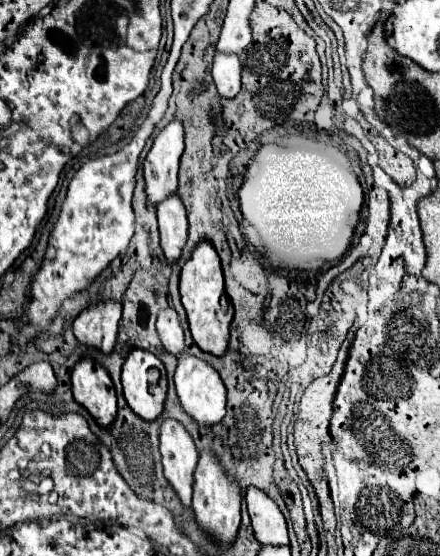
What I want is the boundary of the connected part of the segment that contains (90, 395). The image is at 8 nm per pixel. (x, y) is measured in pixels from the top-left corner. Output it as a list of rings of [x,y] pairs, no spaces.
[[[81,359],[73,369],[73,397],[85,407],[99,427],[109,429],[117,415],[117,397],[107,371],[91,359]]]

